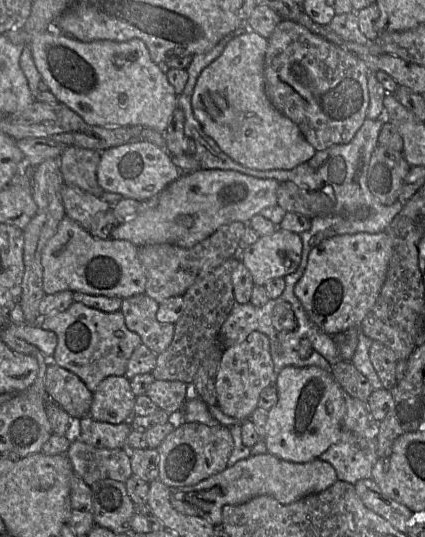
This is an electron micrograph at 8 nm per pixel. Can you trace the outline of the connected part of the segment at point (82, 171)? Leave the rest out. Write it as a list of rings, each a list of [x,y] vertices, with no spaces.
[[[68,145],[59,157],[64,184],[101,197],[104,189],[97,180],[100,155],[101,153],[96,150]]]

